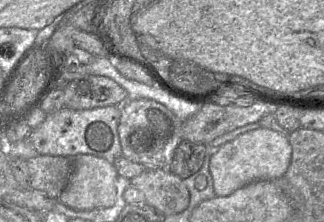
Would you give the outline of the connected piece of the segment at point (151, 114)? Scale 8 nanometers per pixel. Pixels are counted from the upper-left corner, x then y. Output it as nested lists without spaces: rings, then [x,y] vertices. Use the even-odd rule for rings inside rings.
[[[145,98],[128,100],[120,112],[118,135],[122,155],[147,169],[168,169],[175,149],[183,140],[182,121],[161,103]]]

